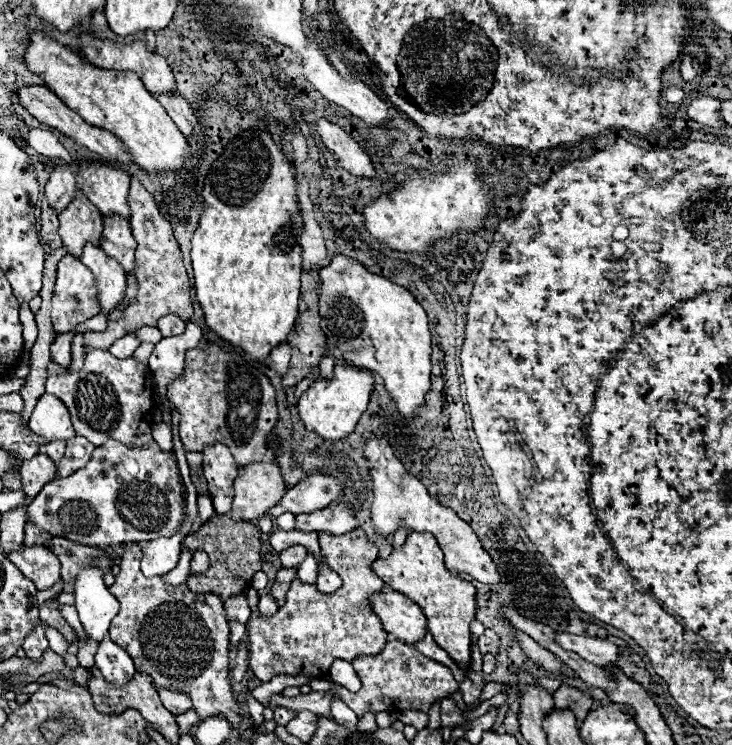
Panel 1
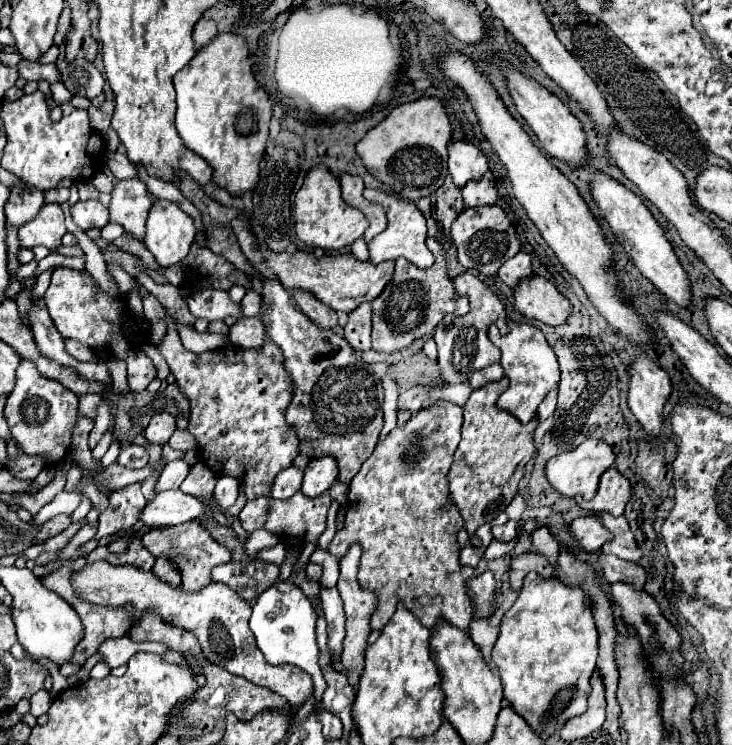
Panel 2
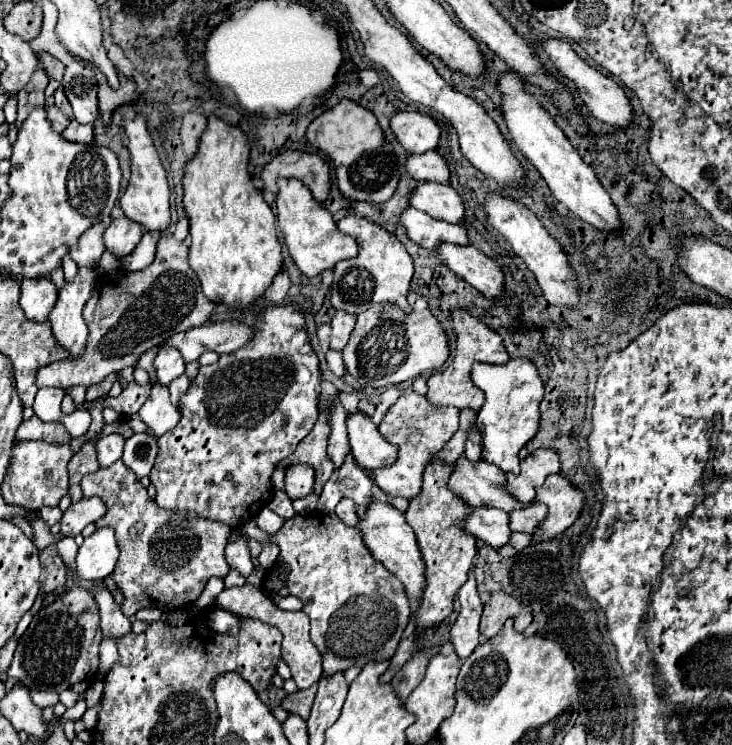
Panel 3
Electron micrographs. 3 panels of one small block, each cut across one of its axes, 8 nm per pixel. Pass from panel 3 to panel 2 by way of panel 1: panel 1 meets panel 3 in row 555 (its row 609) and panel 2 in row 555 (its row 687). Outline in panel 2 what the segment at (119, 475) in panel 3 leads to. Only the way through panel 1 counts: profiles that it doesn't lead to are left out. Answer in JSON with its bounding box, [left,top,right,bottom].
[142,520,230,592]

